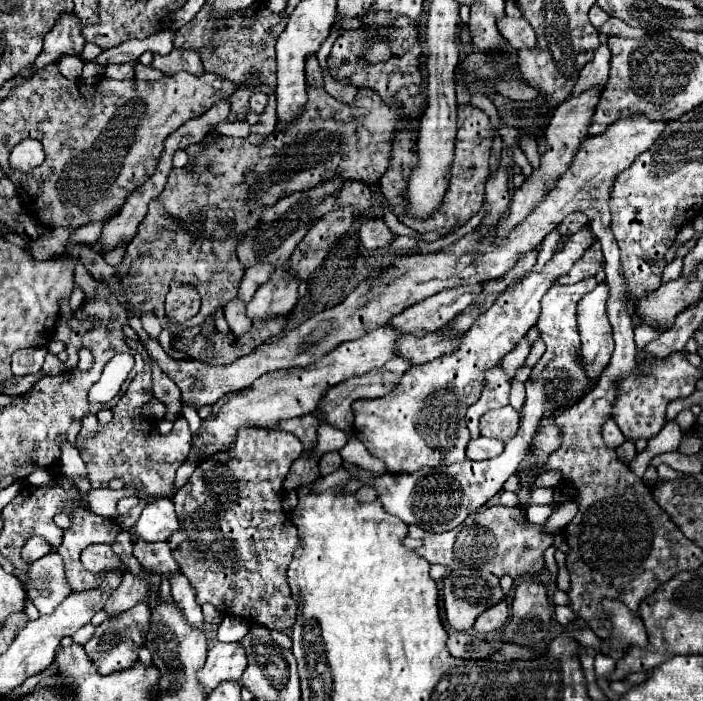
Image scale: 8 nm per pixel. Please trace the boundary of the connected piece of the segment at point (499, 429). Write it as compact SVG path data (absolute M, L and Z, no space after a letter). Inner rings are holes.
M511 405L487 411L481 417L481 435L509 441L513 437L513 431L517 431L517 419L519 411L515 411Z

